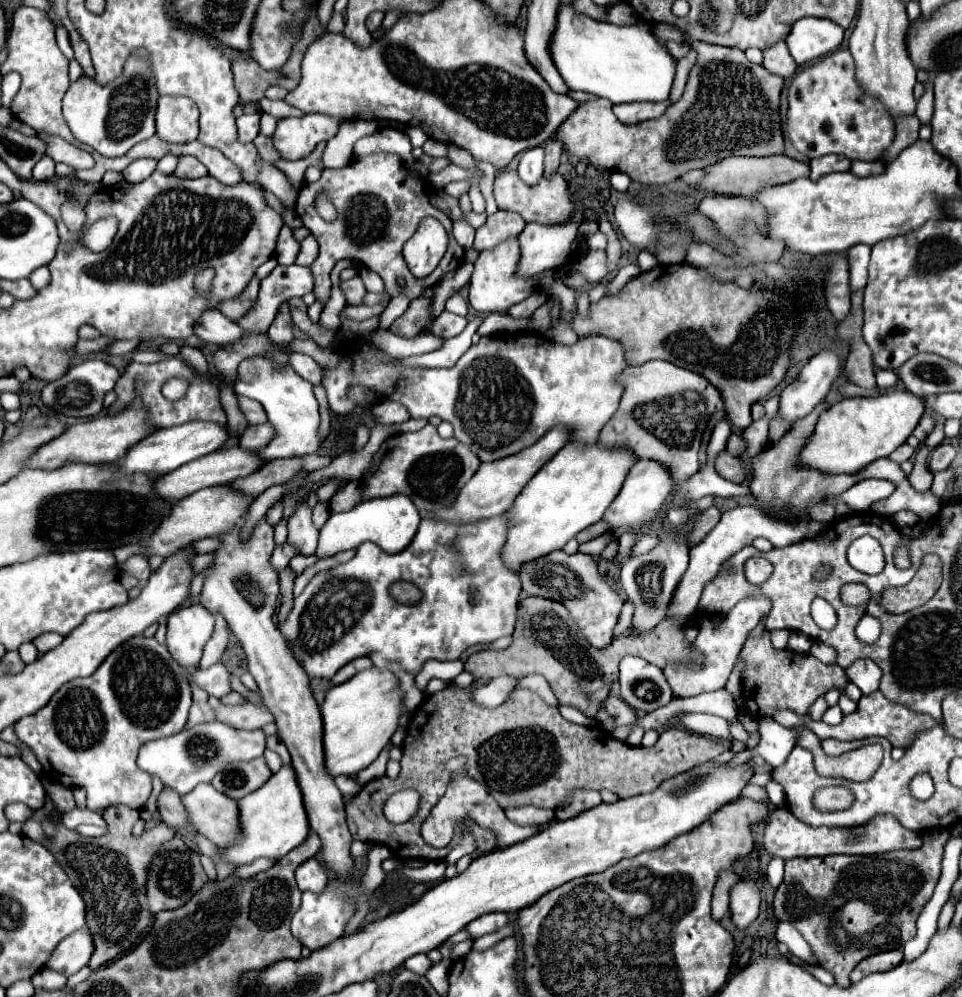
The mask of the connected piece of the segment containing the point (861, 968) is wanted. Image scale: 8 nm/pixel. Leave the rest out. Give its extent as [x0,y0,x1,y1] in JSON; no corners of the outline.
[851,949,903,981]

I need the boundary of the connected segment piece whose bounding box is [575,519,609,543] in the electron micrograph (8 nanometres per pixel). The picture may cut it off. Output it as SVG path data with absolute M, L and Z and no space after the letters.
M601 519L599 523L595 523L595 525L587 527L583 533L579 533L575 539L577 539L579 543L585 543L585 541L591 541L591 539L595 539L595 537L599 537L599 535L607 533L607 531L609 531L609 527L607 527L607 523Z

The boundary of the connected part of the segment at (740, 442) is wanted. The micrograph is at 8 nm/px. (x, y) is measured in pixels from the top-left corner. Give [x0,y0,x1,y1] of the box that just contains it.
[727,433,747,457]

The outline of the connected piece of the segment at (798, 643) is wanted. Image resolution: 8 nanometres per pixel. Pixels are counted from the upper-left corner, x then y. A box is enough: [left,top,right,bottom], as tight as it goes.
[787,631,812,653]

